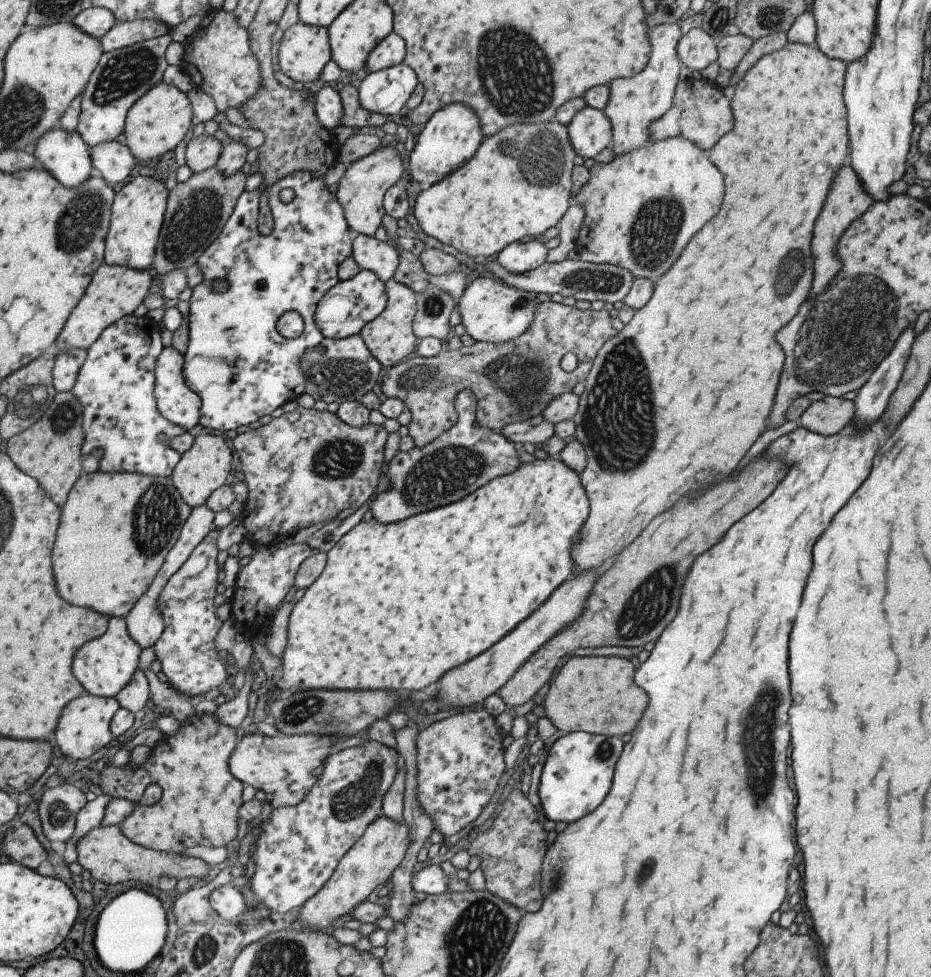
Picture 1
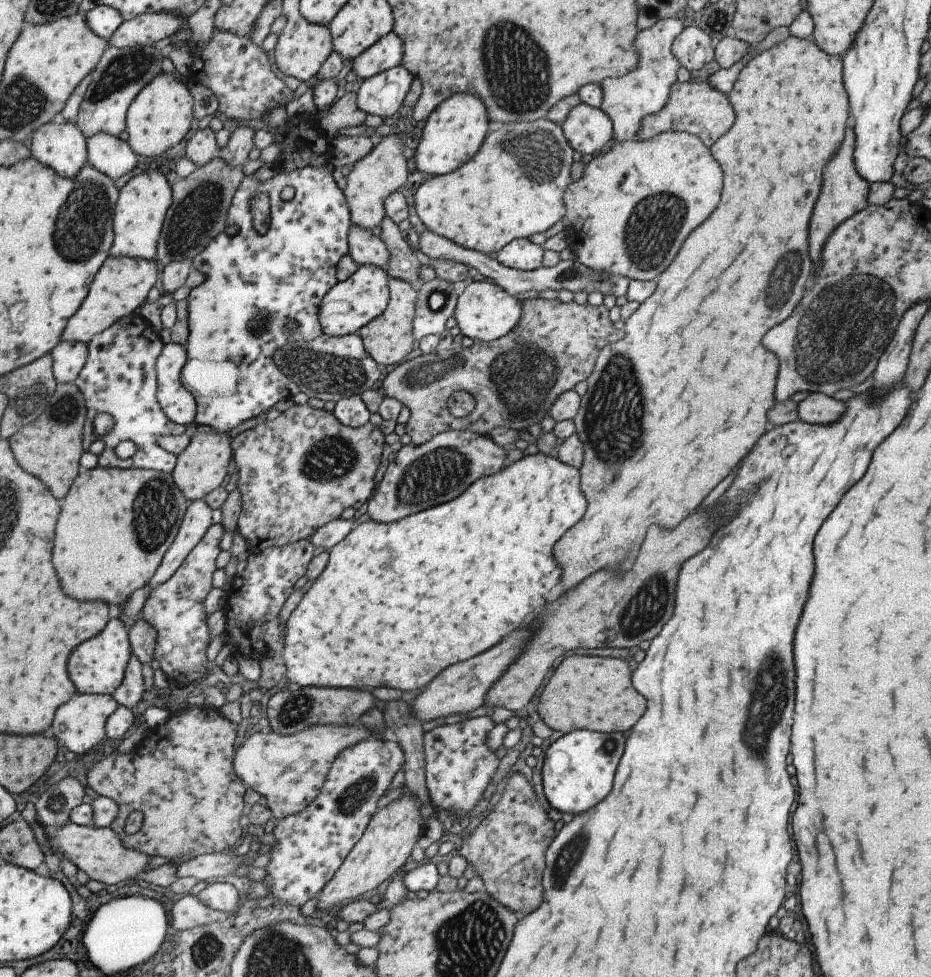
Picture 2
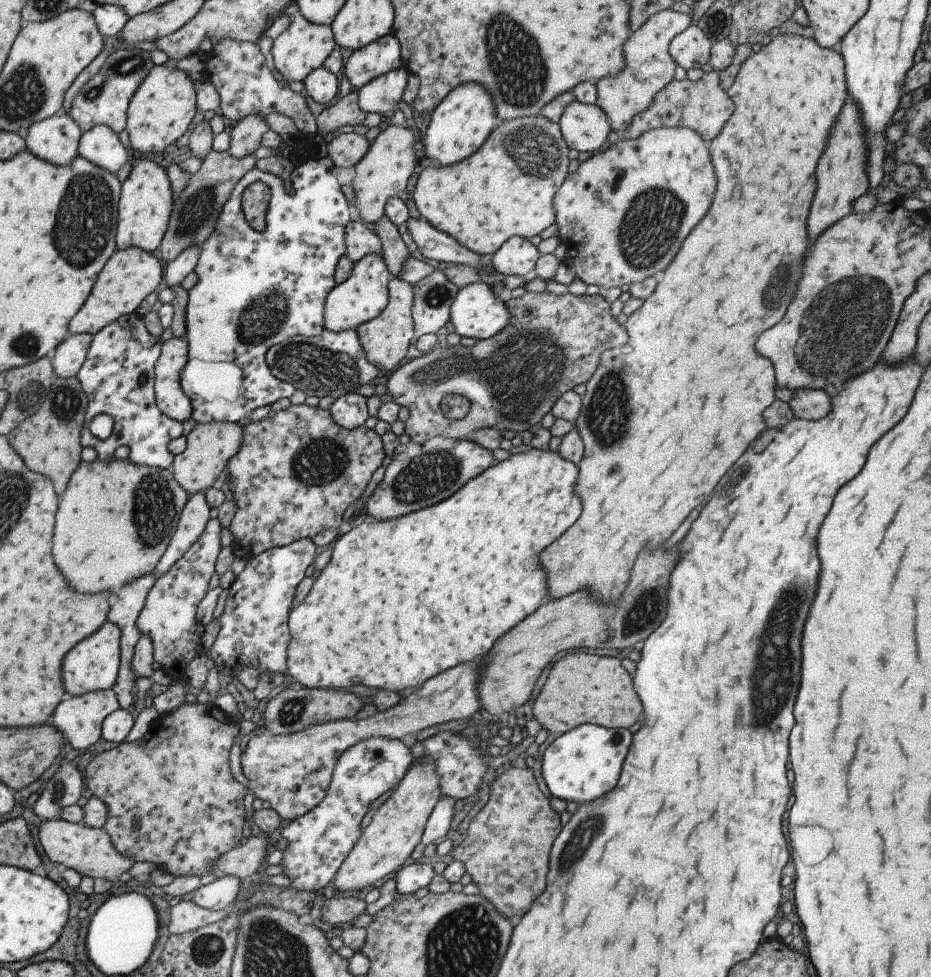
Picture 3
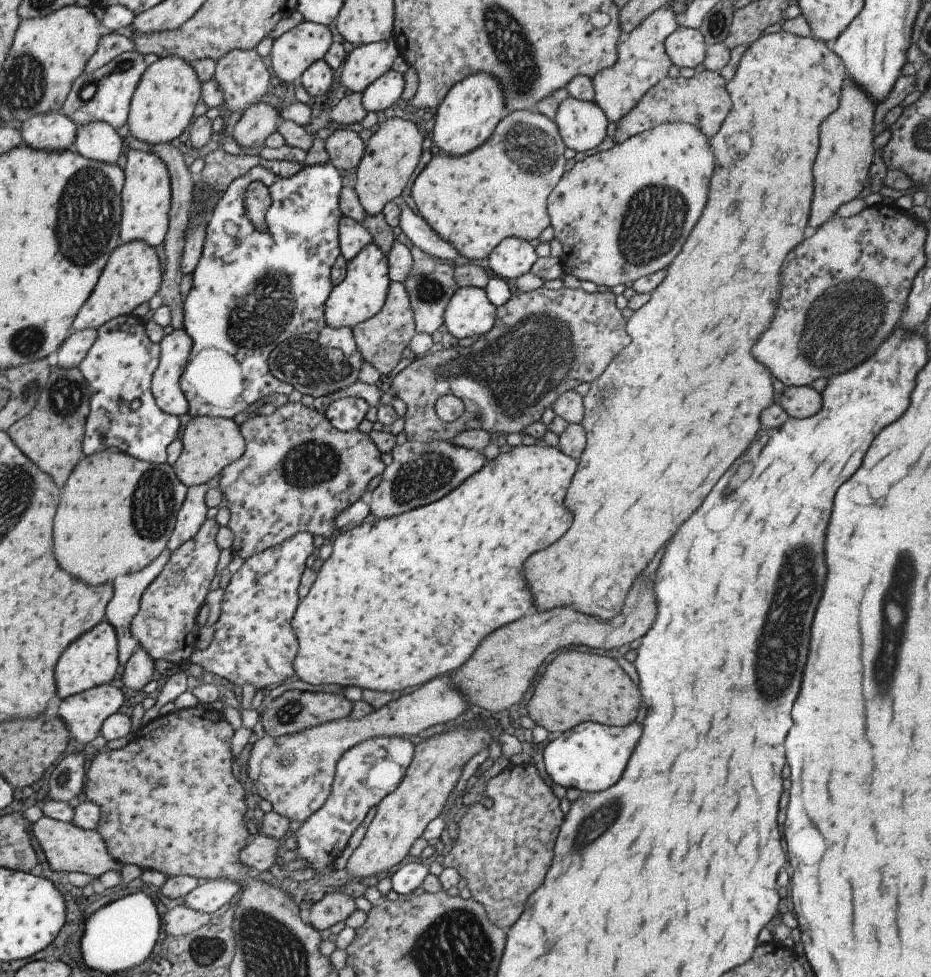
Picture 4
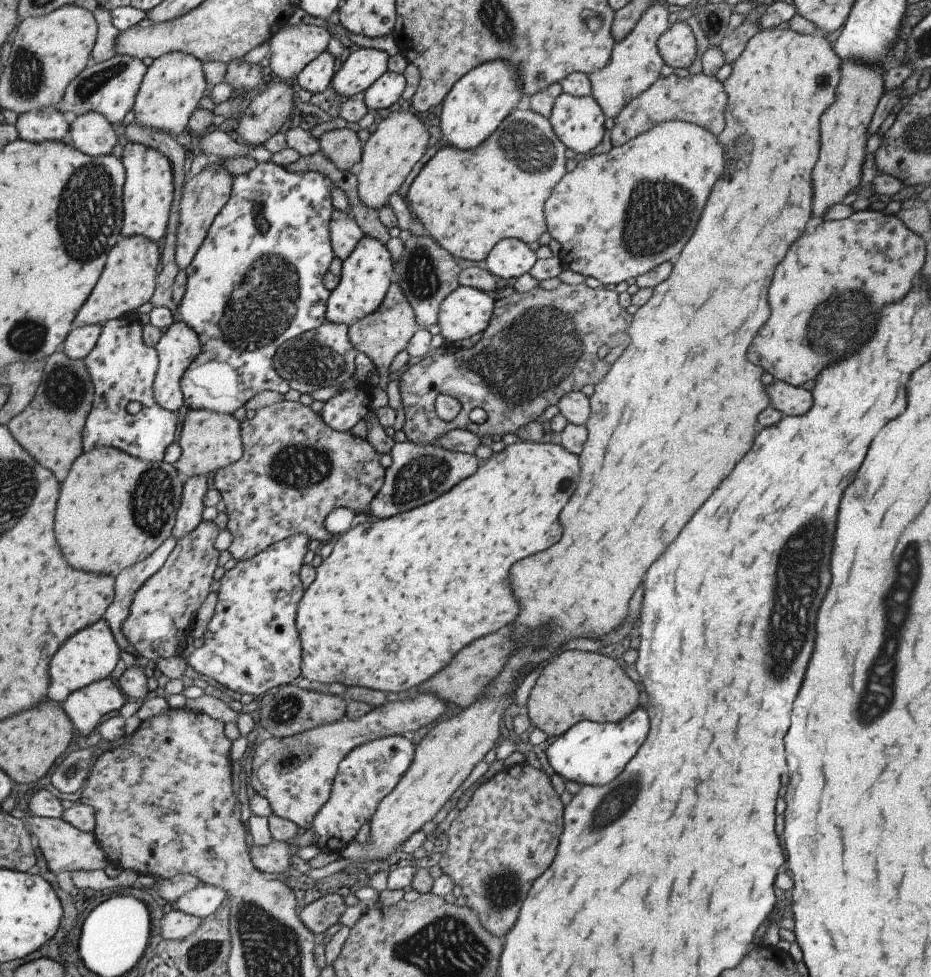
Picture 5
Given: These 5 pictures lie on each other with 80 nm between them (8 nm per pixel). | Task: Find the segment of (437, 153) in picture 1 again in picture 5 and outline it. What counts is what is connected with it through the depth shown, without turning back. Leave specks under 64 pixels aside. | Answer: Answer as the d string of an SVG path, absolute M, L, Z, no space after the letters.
M507 60L482 62L460 76L439 104L439 128L448 145L459 150L479 146L505 118L522 95L520 68Z

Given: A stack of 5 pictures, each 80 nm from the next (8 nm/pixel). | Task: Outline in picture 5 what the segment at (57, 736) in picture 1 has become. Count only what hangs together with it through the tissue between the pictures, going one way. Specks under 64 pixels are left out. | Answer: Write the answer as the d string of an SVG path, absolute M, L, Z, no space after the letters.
M105 677L71 692L62 709L74 730L87 737L105 714L121 708L123 700L125 698L117 686L109 677Z

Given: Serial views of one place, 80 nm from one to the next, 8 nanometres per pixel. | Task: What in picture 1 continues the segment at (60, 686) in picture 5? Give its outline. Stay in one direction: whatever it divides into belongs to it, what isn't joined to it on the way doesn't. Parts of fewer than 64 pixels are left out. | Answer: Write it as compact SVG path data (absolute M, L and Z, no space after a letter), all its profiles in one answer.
M108 617L107 628L102 635L88 640L73 654L71 672L77 682L85 688L85 693L98 697L114 697L123 688L133 671L137 669L137 659L141 649L131 640L124 617Z

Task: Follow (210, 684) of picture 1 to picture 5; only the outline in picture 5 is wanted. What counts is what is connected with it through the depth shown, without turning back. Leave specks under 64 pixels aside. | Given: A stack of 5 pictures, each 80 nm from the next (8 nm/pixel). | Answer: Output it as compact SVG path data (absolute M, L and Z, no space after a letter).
M212 521L199 524L176 540L161 568L154 572L132 594L127 616L120 624L121 634L133 650L147 658L169 658L181 638L189 635L195 612L205 600L211 586L213 570L217 567L218 551L213 548L218 529Z

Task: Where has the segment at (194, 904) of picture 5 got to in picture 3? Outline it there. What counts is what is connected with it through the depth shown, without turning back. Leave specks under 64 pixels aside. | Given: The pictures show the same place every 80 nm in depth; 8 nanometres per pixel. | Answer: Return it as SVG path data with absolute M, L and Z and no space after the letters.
M229 874L207 878L192 892L190 901L207 910L223 910L237 896L239 879Z

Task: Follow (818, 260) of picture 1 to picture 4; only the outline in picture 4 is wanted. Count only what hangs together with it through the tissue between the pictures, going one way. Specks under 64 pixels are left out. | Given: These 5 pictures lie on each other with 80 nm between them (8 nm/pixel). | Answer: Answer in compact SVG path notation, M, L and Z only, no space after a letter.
M847 79L843 81L841 96L839 96L839 106L823 124L819 126L819 152L813 164L813 200L811 200L811 214L809 214L809 226L817 228L820 224L827 222L835 216L837 208L849 200L857 197L861 189L867 182L867 169L873 158L872 135L873 113L875 107L872 98L853 81Z

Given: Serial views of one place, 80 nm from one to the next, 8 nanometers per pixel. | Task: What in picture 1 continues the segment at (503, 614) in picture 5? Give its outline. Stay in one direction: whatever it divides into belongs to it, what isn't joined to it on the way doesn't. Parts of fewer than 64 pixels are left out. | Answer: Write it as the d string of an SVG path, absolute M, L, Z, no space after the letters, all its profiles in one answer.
M552 457L519 463L515 470L488 480L475 492L461 498L459 502L420 512L396 523L380 523L367 516L341 536L335 546L326 552L326 563L322 572L306 588L301 599L293 605L287 622L286 644L280 656L282 671L275 687L289 688L291 692L309 689L377 690L377 688L383 688L384 691L401 693L421 690L433 684L449 668L481 654L503 638L524 618L539 608L539 605L549 598L551 592L569 576L571 572L569 546L577 538L575 534L579 532L585 516L587 516L587 496L583 492L580 476L563 462L554 460Z

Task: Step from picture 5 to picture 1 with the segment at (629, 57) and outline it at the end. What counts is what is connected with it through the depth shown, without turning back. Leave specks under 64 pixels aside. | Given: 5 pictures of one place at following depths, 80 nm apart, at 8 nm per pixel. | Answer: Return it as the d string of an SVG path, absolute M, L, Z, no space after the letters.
M661 23L648 29L646 37L650 51L644 67L633 76L617 77L608 82L608 99L602 111L611 123L614 155L645 146L648 142L648 124L671 106L679 70L676 44L680 36L681 30L676 23Z

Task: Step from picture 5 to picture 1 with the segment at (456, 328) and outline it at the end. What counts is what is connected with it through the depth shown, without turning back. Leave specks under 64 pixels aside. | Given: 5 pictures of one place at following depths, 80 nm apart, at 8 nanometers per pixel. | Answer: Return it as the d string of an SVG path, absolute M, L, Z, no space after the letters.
M477 277L463 289L456 302L456 311L464 332L473 340L500 343L517 338L529 326L537 303L540 302L535 298L535 293L508 287L493 277Z

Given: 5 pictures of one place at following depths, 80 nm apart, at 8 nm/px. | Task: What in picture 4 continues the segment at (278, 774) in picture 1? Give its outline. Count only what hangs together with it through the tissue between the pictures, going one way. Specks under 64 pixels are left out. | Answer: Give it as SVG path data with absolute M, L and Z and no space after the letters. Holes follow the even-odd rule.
M435 678L431 682L422 684L421 688L410 694L400 696L398 699L390 700L379 709L373 709L369 714L358 719L349 716L329 721L292 735L260 737L249 745L249 757L247 761L247 772L250 782L257 786L260 798L271 803L272 810L290 821L302 822L311 816L330 795L330 786L333 782L334 768L339 757L352 746L367 739L375 737L409 737L417 734L433 724L443 724L453 720L461 714L467 706L466 700L454 688L447 678ZM269 760L275 760L279 766L285 766L283 784L279 782L279 792L271 792L271 786L259 784L261 768Z

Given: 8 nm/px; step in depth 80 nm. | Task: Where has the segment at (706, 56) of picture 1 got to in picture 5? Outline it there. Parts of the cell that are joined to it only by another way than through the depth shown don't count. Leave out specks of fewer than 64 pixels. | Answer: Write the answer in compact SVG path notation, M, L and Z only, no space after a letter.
M675 21L669 25L666 31L663 31L656 40L656 49L661 60L668 67L686 68L693 60L700 56L704 45L702 41L695 38L690 26L685 21Z

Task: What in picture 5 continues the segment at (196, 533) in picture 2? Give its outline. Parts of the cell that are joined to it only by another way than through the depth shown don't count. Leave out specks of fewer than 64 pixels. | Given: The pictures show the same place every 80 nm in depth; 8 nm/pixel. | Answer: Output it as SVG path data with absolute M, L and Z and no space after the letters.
M205 475L185 477L182 484L182 493L179 508L174 518L172 535L177 540L191 532L199 521L203 506L203 495L207 490Z

